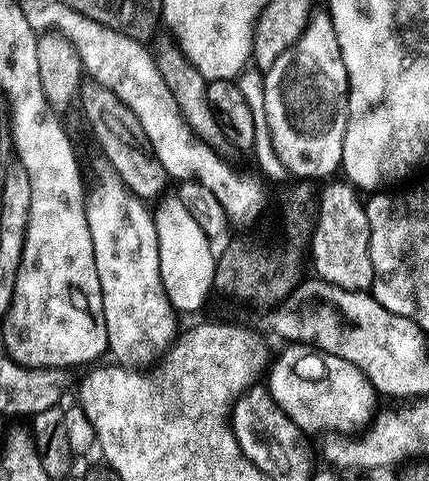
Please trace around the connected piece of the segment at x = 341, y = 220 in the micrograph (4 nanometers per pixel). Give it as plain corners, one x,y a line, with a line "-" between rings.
347,181
330,184
321,197
319,194
318,218
310,241
310,259
316,262
315,274
349,292
367,292
372,285
368,212
359,197
357,188

